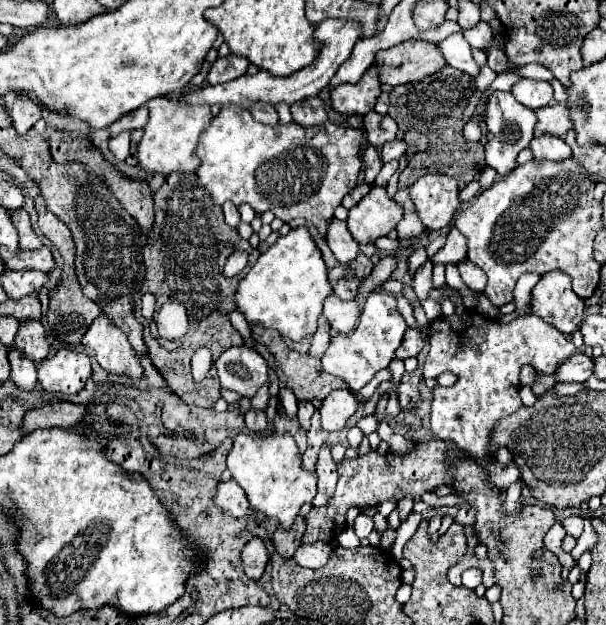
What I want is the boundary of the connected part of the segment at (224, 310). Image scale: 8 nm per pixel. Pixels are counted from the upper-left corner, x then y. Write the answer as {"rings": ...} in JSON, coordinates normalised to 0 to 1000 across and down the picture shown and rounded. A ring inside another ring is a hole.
{"rings":[[[282,275],[282,282],[272,285],[269,298],[252,314],[256,355],[236,394],[243,438],[233,454],[233,467],[223,470],[219,499],[226,515],[236,522],[236,544],[246,570],[272,605],[276,618],[305,646],[351,653],[351,646],[365,637],[358,595],[348,589],[342,605],[325,614],[315,605],[315,570],[325,557],[342,554],[351,563],[351,576],[358,576],[368,560],[401,550],[398,534],[378,515],[378,502],[388,496],[388,467],[398,442],[371,445],[368,426],[384,400],[408,400],[408,435],[427,413],[427,400],[414,397],[388,365],[371,358],[365,330],[348,326],[348,314],[342,314],[325,291],[328,288],[318,275]],[[325,435],[332,435],[335,451],[325,451]],[[239,467],[256,470],[259,477],[252,512],[239,512],[233,506],[233,474]]]}

